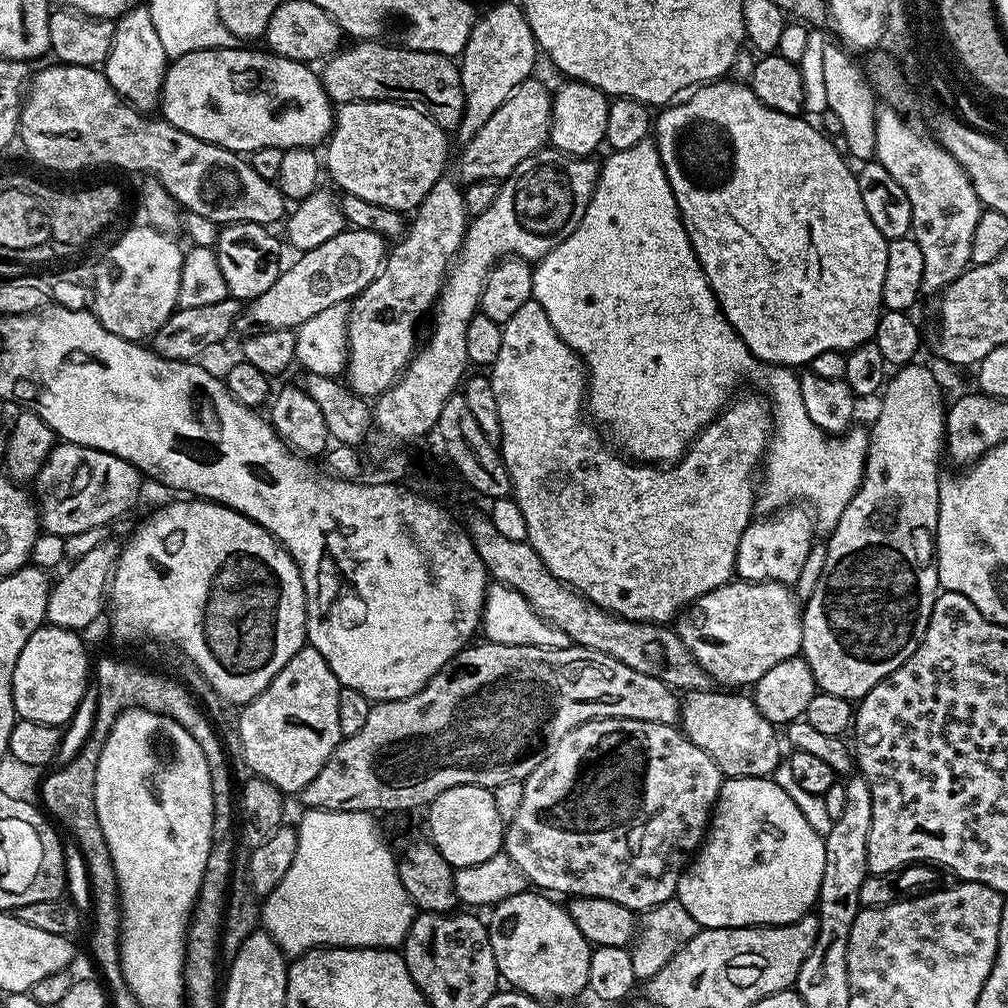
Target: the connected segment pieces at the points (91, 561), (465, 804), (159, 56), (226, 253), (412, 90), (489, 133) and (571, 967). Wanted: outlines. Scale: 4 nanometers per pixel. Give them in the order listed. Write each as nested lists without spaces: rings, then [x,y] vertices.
[[[115,539],[103,540],[94,550],[82,554],[82,558],[71,561],[68,569],[60,576],[60,581],[51,585],[48,593],[47,623],[68,628],[71,632],[83,633],[100,616],[100,611],[106,608],[106,593],[110,588],[112,569],[120,556],[121,545],[115,544]]]
[[[467,784],[442,790],[438,798],[427,805],[428,832],[432,845],[446,858],[452,869],[476,866],[480,862],[493,858],[504,846],[506,821],[494,807],[492,789]]]
[[[146,6],[132,8],[115,21],[116,29],[110,46],[110,54],[104,59],[104,77],[114,86],[123,100],[127,100],[139,112],[152,114],[159,109],[160,91],[164,85],[164,71],[168,69],[170,58],[162,50],[158,30],[154,30],[154,18]]]
[[[226,224],[219,229],[215,244],[218,267],[226,278],[231,299],[247,302],[266,294],[280,276],[280,240],[262,224]]]
[[[352,42],[323,61],[318,75],[333,105],[353,104],[359,100],[389,100],[405,104],[430,118],[440,128],[456,130],[464,113],[464,91],[455,59],[437,52],[412,48],[387,48],[384,42]]]
[[[537,78],[524,80],[513,90],[510,98],[490,114],[490,119],[474,138],[463,145],[460,161],[456,164],[455,175],[461,185],[490,180],[503,181],[518,166],[518,162],[526,162],[530,154],[540,151],[549,143],[548,127],[552,124],[552,96],[544,89],[544,84]]]
[[[527,890],[495,905],[490,912],[492,917],[486,920],[490,950],[494,950],[501,977],[509,980],[513,989],[545,1002],[568,1000],[587,989],[593,945],[574,926],[567,907],[547,898],[552,899],[539,891]]]

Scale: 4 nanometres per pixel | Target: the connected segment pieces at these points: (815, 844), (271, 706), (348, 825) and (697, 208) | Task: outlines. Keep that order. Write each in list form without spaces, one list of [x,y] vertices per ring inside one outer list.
[[[734,776],[725,779],[720,785],[720,793],[716,796],[716,807],[712,809],[706,835],[688,867],[680,876],[675,899],[679,900],[682,906],[686,906],[690,918],[694,918],[700,928],[750,928],[789,924],[813,911],[816,901],[820,898],[822,870],[826,870],[824,837],[818,835],[814,826],[810,826],[810,822],[806,822],[806,818],[802,818],[802,810],[798,810],[798,806],[794,806],[794,798],[790,798],[790,794],[786,794],[786,790],[782,790],[782,786],[778,786],[775,779],[762,776]]]
[[[305,646],[278,670],[278,674],[268,686],[239,709],[240,712],[240,752],[244,755],[244,764],[253,776],[261,776],[278,786],[285,794],[298,794],[310,782],[314,782],[314,774],[322,770],[326,758],[330,758],[333,750],[342,739],[338,726],[338,694],[341,682],[330,670],[326,658],[318,654],[318,650]]]
[[[309,808],[303,813],[300,824],[295,825],[298,834],[298,851],[294,853],[294,862],[290,862],[290,870],[286,870],[286,875],[282,877],[282,882],[274,886],[274,890],[269,896],[262,900],[262,928],[269,932],[274,938],[274,942],[285,957],[295,958],[301,956],[303,952],[311,952],[313,948],[391,948],[399,949],[403,945],[406,934],[410,930],[414,919],[414,905],[410,897],[406,894],[406,886],[398,878],[396,869],[397,857],[388,849],[388,844],[384,841],[384,836],[380,833],[380,828],[376,825],[377,817],[366,812],[343,812],[342,810],[318,810]]]
[[[721,78],[710,84],[699,85],[683,98],[667,105],[661,112],[664,113],[657,115],[654,120],[654,143],[662,158],[670,190],[674,190],[674,198],[678,202],[690,246],[706,274],[708,285],[712,287],[721,312],[732,329],[746,342],[753,356],[765,364],[783,364],[785,368],[796,370],[801,366],[811,365],[812,360],[825,350],[847,354],[859,344],[869,343],[876,335],[884,302],[882,286],[886,278],[888,241],[882,234],[878,234],[878,226],[870,222],[870,214],[866,214],[866,206],[862,203],[862,194],[858,190],[856,172],[848,169],[849,161],[842,154],[838,154],[829,137],[803,115],[791,116],[778,110],[770,110],[768,106],[758,102],[747,83],[735,84],[732,78]]]

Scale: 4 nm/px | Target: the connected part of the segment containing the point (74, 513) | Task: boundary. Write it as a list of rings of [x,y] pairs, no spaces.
[[[67,442],[57,443],[34,481],[43,531],[63,538],[111,525],[111,520],[118,519],[139,498],[140,480],[141,472],[114,454]]]

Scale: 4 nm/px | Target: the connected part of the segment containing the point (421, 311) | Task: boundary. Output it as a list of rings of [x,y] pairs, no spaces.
[[[448,179],[434,182],[422,203],[415,208],[404,235],[389,251],[374,282],[351,301],[346,384],[358,396],[378,398],[399,380],[416,354],[416,327],[424,315],[425,319],[433,311],[450,265],[460,251],[470,217],[464,210],[461,185],[455,179]]]

